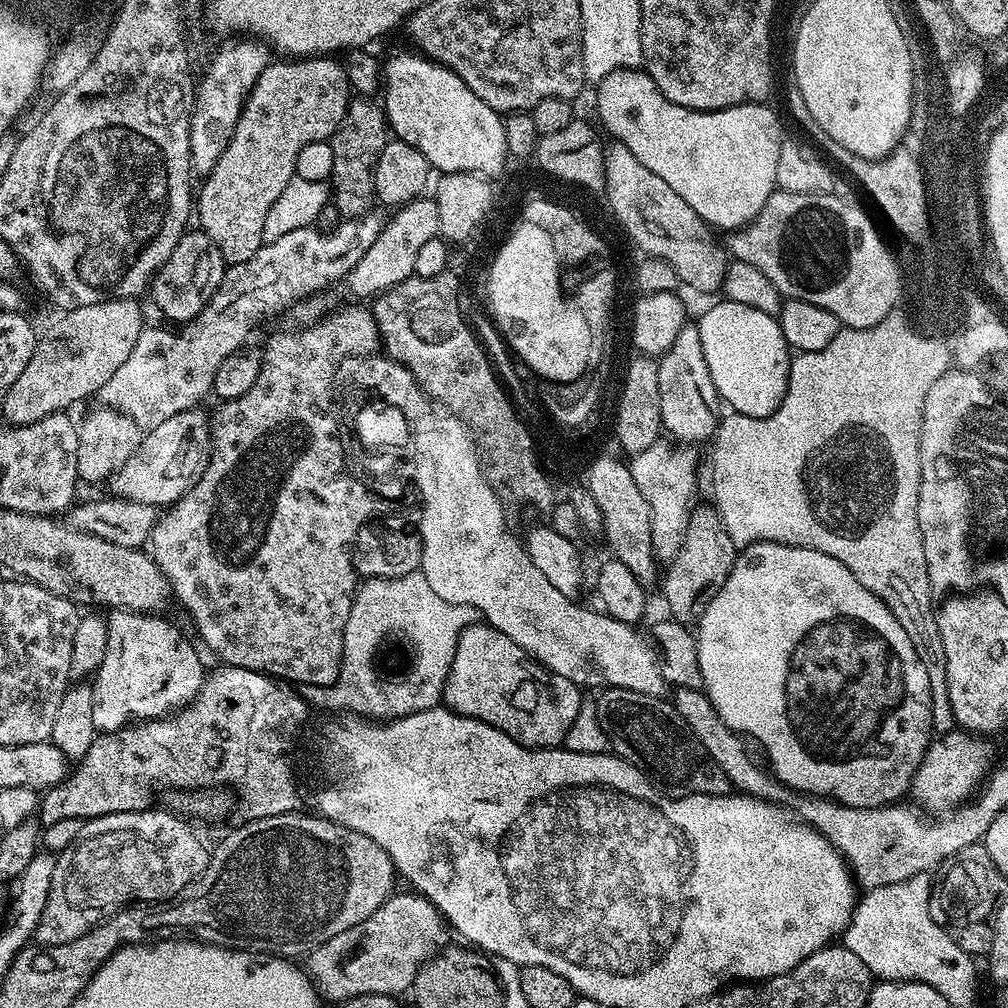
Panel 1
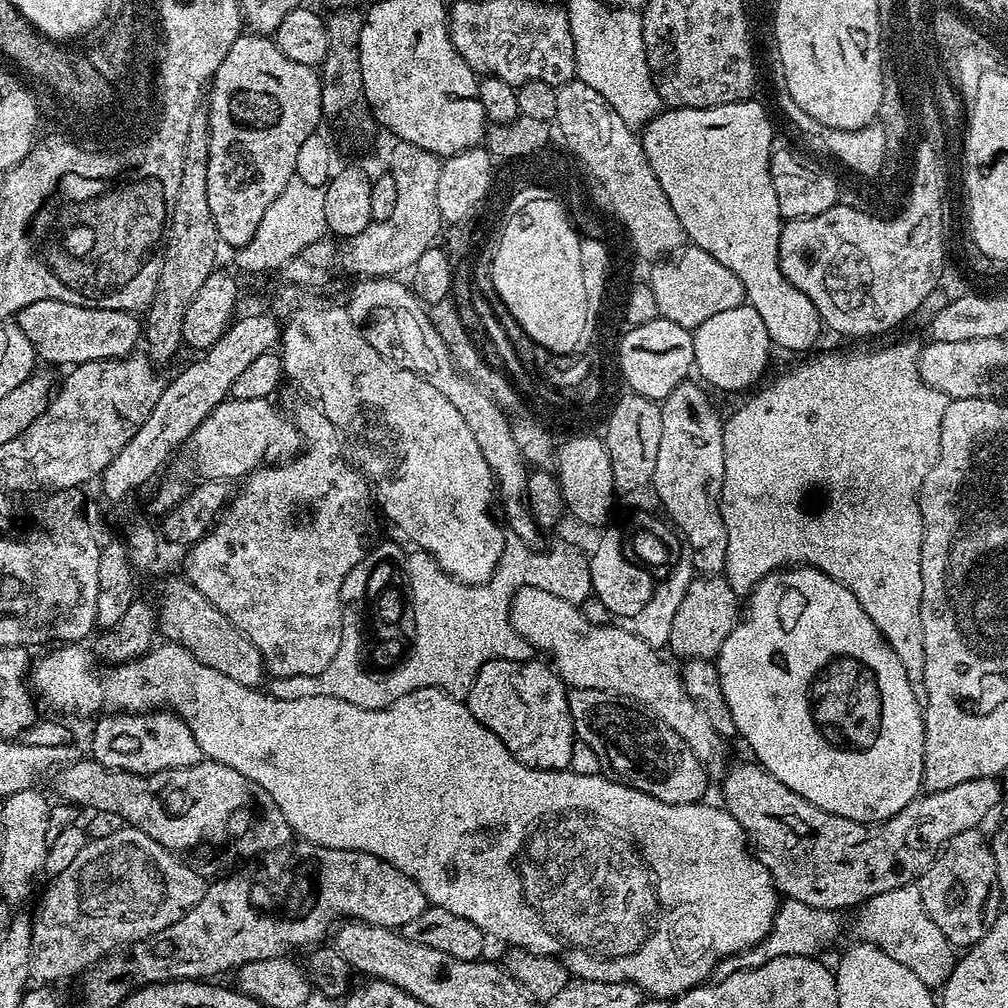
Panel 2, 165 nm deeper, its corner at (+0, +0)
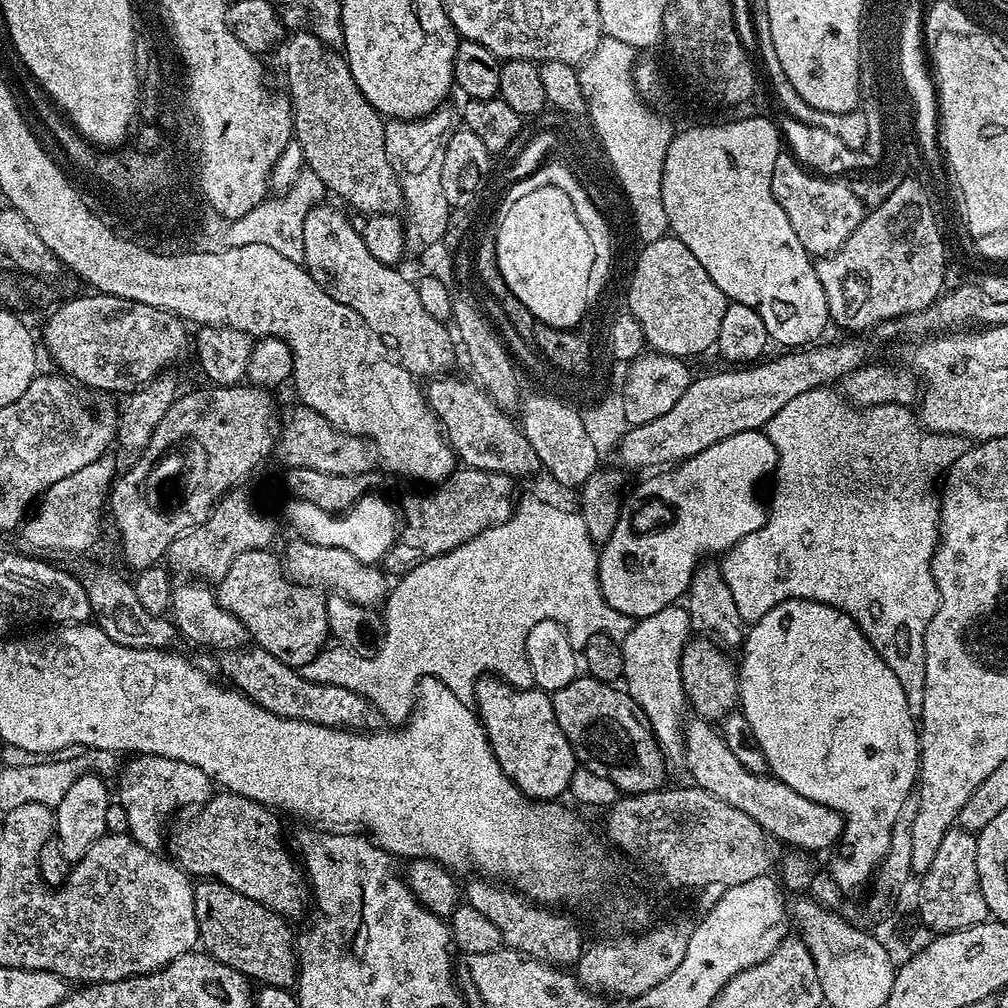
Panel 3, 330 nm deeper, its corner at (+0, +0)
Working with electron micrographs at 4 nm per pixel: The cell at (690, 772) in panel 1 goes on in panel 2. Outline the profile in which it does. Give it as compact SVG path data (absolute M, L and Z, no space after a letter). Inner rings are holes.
M568 688L568 705L575 739L586 742L586 746L598 754L601 765L620 783L631 784L642 790L642 794L650 794L667 804L694 804L707 797L704 795L708 792L710 773L704 763L690 746L686 746L686 742L682 742L682 738L678 738L678 734L674 734L674 730L670 730L670 726L657 720L643 707L615 696L613 692L589 688Z

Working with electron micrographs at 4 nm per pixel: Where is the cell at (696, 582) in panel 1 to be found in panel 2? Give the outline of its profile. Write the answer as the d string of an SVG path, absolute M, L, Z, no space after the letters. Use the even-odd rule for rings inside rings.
M720 574L697 575L690 590L686 590L686 598L682 598L678 606L678 614L674 614L670 638L666 645L667 651L670 650L674 655L680 656L681 661L694 658L712 660L719 656L722 642L730 638L730 630L734 630L737 619L738 598L728 579Z

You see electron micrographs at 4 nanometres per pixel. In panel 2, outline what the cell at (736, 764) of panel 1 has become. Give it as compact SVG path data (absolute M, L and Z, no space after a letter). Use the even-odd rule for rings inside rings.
M751 763L736 764L733 768L731 765L723 773L723 807L735 818L738 826L742 826L751 847L755 849L754 854L772 875L772 882L777 889L787 899L796 899L828 912L839 913L840 908L855 909L865 900L886 894L886 890L898 890L898 886L919 881L948 840L954 838L954 834L962 834L962 830L983 825L983 820L1000 800L999 779L990 776L974 778L970 782L958 782L958 786L950 786L950 790L921 794L905 808L898 810L898 814L879 824L859 824L814 806L814 802L802 798L802 794L794 794L790 786L782 786L782 782L778 782L778 778L760 767L759 763Z

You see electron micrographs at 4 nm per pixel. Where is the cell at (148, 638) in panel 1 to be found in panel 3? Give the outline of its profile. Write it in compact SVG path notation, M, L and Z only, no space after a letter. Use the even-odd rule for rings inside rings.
M136 754L125 759L118 775L118 782L120 782L118 802L126 814L127 835L137 840L146 850L155 853L159 853L165 847L164 819L171 812L176 812L179 808L188 808L191 804L203 806L214 795L211 778L202 774L198 766L190 766L190 762L178 762L165 756Z

